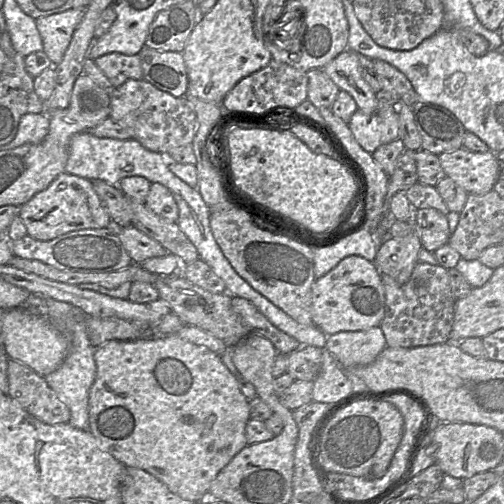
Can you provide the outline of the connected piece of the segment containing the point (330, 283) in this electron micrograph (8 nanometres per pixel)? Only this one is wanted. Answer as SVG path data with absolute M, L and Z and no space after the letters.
M350 255L312 285L311 316L327 336L345 331L362 331L380 326L385 315L385 293L381 274L374 262Z

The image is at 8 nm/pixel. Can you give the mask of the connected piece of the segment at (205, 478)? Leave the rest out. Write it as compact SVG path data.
M170 334L134 341L108 341L95 348L94 360L96 363L96 378L89 392L89 431L98 440L101 447L125 467L142 469L153 475L179 497L193 502L206 502L212 481L234 456L248 445L245 428L250 420L249 400L243 395L236 377L222 362L220 355L205 346L193 344L176 334Z

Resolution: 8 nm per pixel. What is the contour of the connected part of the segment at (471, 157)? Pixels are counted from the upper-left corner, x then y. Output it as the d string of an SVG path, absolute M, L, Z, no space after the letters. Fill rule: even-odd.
M462 147L438 157L445 176L468 194L483 195L493 190L499 176L496 153L472 152Z

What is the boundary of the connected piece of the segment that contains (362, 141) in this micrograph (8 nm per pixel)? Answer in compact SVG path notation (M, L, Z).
M379 96L378 107L372 114L358 109L351 116L348 126L360 146L373 153L379 146L399 138L399 117L392 102Z

